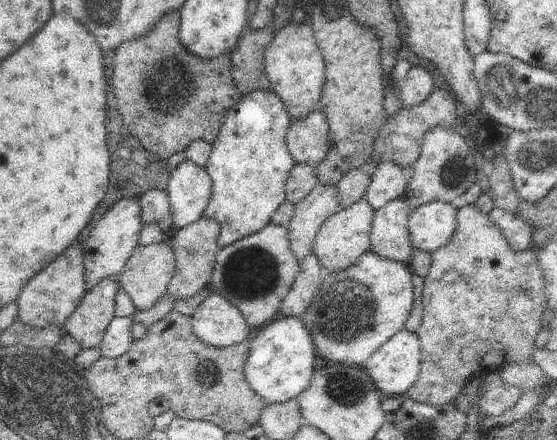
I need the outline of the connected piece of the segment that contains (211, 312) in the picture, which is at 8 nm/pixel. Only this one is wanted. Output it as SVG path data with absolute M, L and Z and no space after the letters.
M214 292L196 308L192 324L198 340L213 347L226 348L255 333L240 310Z

